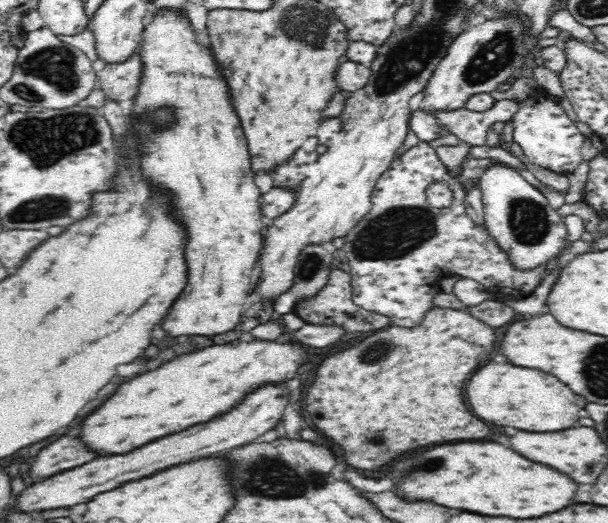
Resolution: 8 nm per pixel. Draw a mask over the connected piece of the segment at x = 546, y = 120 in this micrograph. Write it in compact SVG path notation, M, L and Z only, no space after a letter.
M530 87L528 96L516 102L517 111L510 117L514 142L521 147L528 163L559 174L573 172L582 162L581 148L586 137L579 133L575 121L544 88Z

